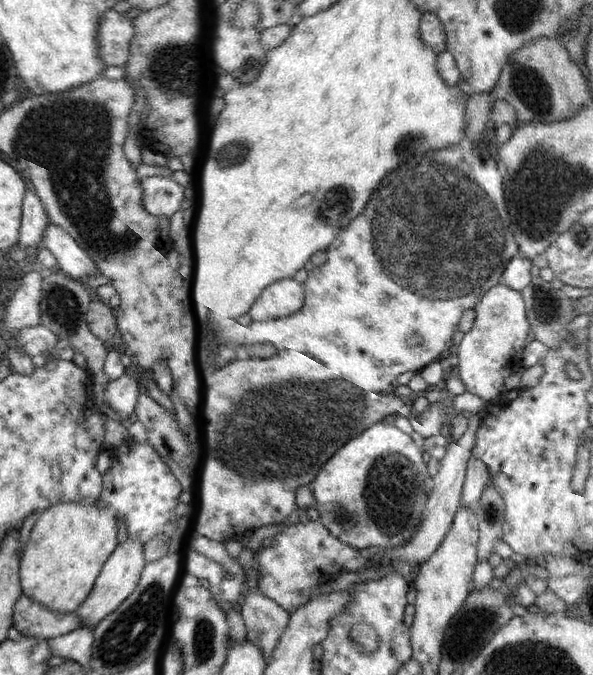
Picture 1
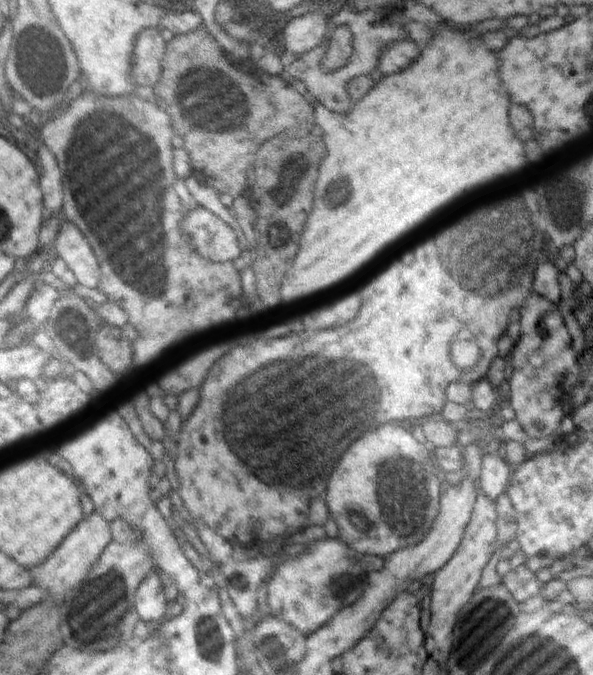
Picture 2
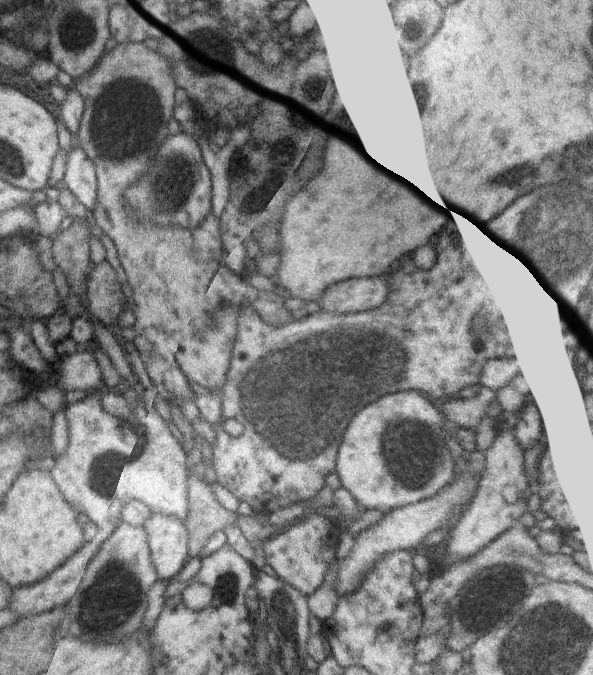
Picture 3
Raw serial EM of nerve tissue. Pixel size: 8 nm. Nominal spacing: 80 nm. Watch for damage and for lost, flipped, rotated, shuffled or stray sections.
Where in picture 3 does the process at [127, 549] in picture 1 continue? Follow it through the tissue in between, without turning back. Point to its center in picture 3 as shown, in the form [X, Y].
[61, 587]

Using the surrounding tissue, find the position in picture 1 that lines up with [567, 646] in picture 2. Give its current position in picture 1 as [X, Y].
[567, 652]

